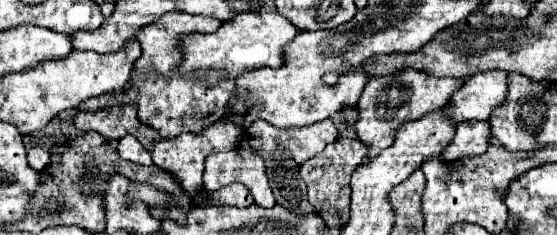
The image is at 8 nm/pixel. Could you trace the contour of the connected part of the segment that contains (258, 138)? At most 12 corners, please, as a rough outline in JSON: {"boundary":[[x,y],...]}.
{"boundary":[[267,120],[247,128],[257,152],[289,150],[297,164],[335,142],[333,120],[275,128]]}

